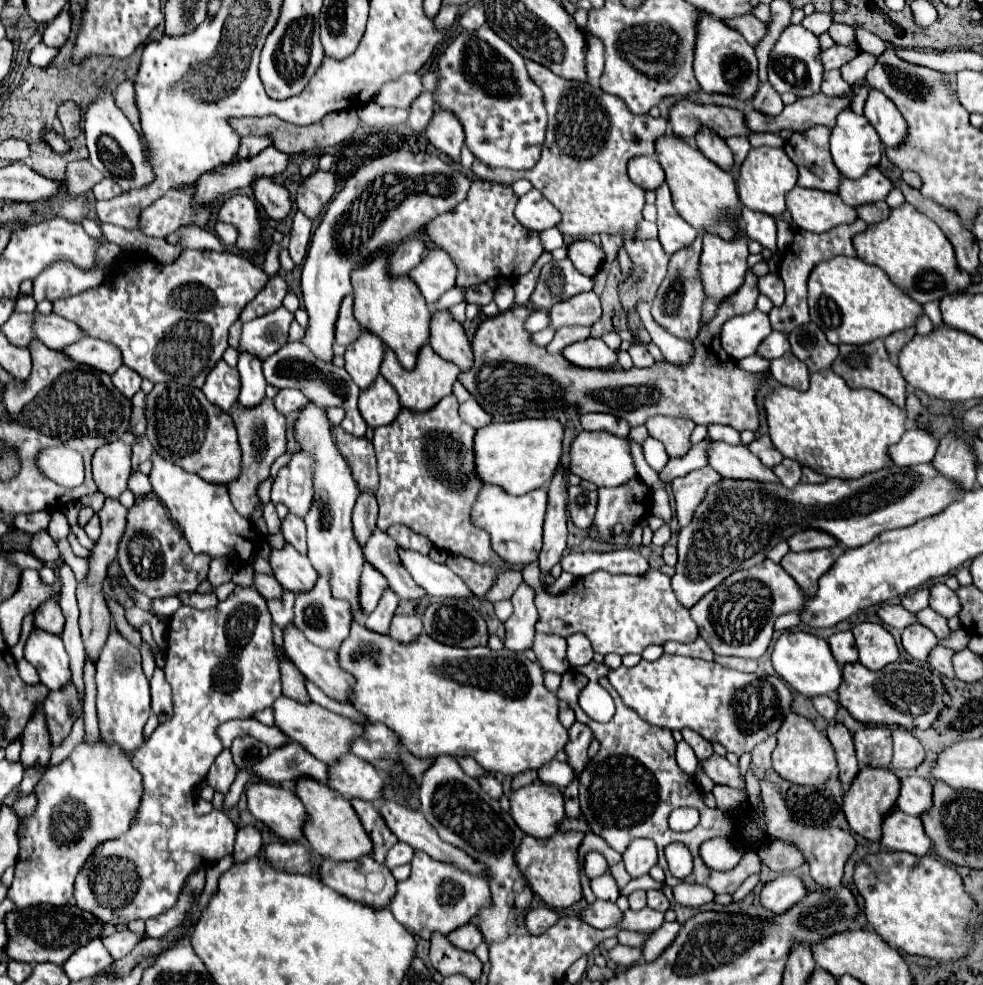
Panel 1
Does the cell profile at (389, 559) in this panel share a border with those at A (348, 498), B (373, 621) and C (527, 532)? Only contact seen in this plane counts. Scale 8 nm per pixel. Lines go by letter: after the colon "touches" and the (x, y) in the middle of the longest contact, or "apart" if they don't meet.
A: touches (363, 554)
B: touches (394, 591)
C: apart

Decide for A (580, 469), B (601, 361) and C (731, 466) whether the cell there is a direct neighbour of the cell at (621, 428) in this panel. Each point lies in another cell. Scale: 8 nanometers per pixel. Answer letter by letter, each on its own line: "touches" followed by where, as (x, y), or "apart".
A: touches (606, 432)
B: apart
C: apart

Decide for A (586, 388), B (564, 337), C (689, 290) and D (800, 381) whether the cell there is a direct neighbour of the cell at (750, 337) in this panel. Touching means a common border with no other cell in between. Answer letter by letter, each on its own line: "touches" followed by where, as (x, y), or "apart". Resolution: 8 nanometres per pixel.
A: touches (720, 331)
B: apart
C: apart
D: apart

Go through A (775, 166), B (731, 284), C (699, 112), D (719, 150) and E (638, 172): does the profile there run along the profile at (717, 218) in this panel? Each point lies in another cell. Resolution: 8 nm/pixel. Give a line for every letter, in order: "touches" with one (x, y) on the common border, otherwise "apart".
A: touches (737, 193)
B: touches (721, 237)
C: touches (679, 136)
D: touches (710, 159)
E: touches (661, 167)

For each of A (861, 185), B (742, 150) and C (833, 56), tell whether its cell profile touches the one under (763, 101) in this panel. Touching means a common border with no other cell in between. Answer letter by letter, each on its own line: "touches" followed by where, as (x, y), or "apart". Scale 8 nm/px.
A: apart
B: apart
C: apart

